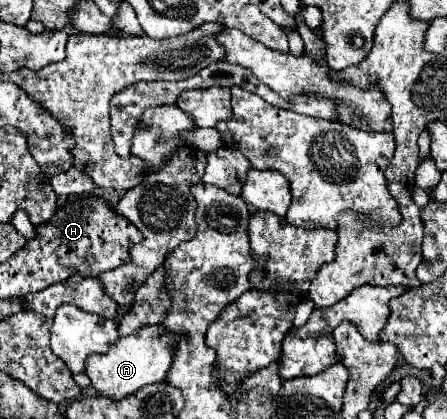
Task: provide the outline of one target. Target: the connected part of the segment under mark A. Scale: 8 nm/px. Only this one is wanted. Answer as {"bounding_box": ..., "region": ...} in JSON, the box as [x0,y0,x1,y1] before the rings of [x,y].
{"bounding_box":[86,325,178,399],"region":[[[148,325],[140,331],[120,337],[104,355],[92,355],[86,363],[86,375],[90,377],[96,391],[110,399],[124,399],[136,393],[140,387],[150,383],[166,383],[168,367],[172,365],[172,351],[178,333],[164,329],[162,325]]]}

